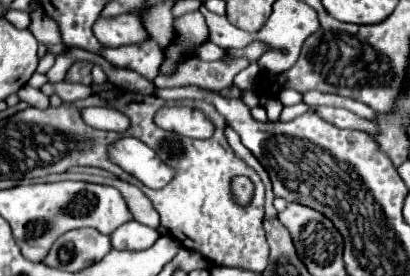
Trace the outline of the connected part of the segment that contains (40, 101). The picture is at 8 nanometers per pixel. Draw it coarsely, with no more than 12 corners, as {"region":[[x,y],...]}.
{"region":[[30,85],[18,91],[22,101],[48,109],[50,99]]}

